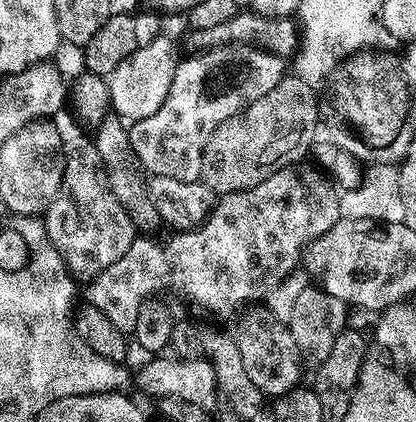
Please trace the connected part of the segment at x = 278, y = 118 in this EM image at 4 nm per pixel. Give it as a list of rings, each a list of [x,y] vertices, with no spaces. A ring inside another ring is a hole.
[[[284,75],[283,81],[277,86],[273,86],[273,90],[269,90],[269,94],[265,94],[265,98],[257,98],[257,102],[253,102],[233,118],[221,122],[221,126],[217,126],[217,130],[213,130],[201,158],[199,180],[210,192],[216,194],[249,190],[253,186],[265,182],[265,178],[269,178],[269,174],[300,163],[306,157],[303,155],[306,152],[308,155],[312,151],[317,140],[315,123],[318,120],[320,123],[321,108],[320,105],[319,108],[315,105],[315,96],[311,93],[310,86],[299,76]]]

